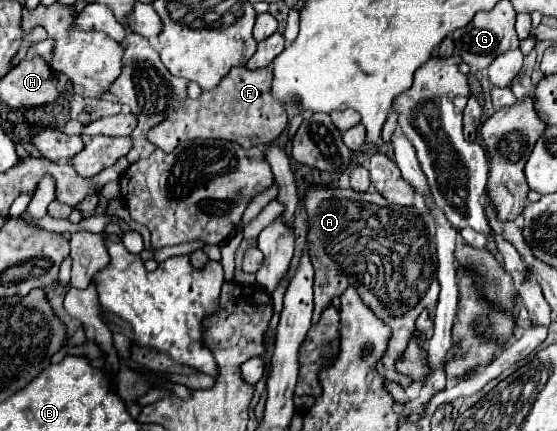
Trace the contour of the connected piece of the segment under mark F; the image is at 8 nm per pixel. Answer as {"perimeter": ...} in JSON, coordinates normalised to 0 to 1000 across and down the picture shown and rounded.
{"perimeter":[[[420,153],[420,158],[413,158],[413,167],[395,186],[395,195],[384,209],[363,213],[363,223],[355,232],[334,227],[327,251],[320,251],[320,260],[312,260],[312,269],[305,269],[305,278],[294,278],[291,288],[276,292],[262,316],[276,339],[284,339],[294,353],[309,353],[323,329],[348,325],[348,320],[413,325],[413,329],[427,329],[434,343],[449,343],[460,334],[478,334],[478,325],[496,325],[506,311],[506,302],[513,297],[513,288],[517,288],[517,269],[513,269],[510,246],[499,241],[499,232],[492,232],[485,223],[485,158],[445,162],[442,153]]]}

